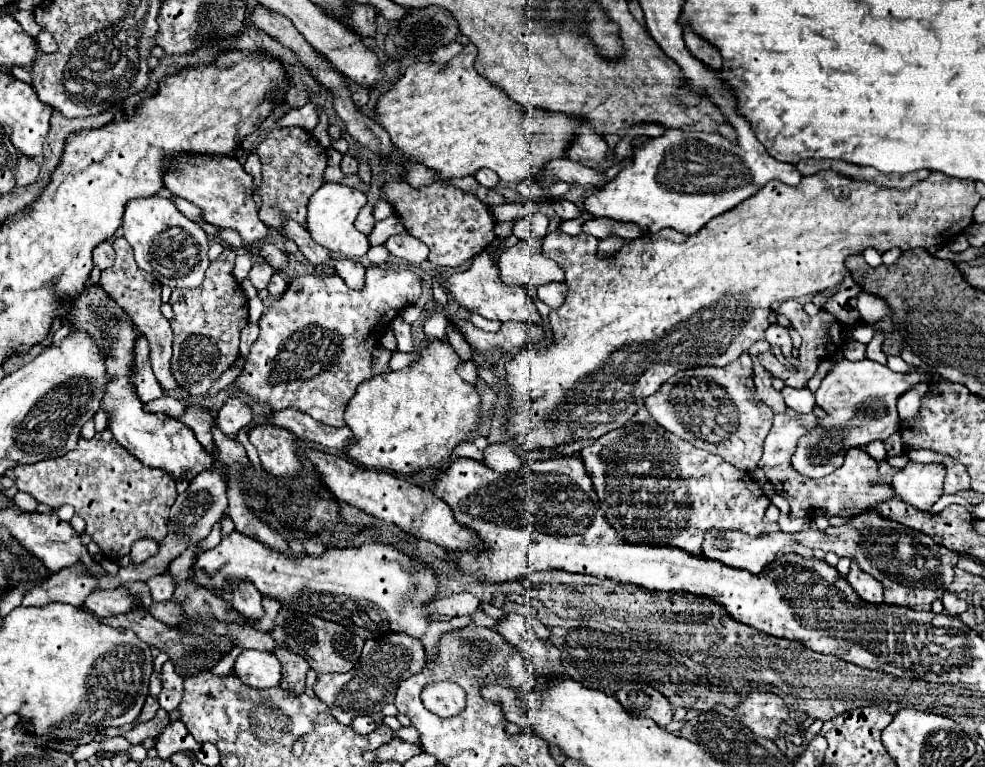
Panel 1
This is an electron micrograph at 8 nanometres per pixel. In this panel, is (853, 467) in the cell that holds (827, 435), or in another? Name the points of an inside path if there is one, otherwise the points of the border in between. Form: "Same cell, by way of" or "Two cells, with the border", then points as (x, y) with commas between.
Two cells, with the border (811, 478), (820, 479), (837, 470), (842, 466), (844, 456), (849, 449), (864, 448)

